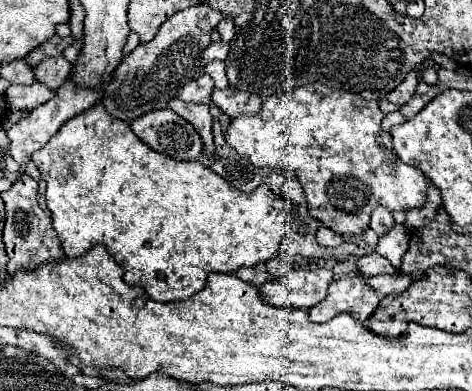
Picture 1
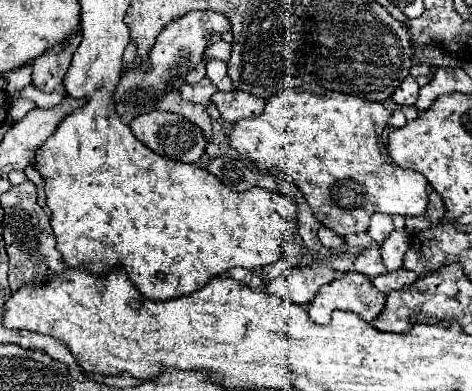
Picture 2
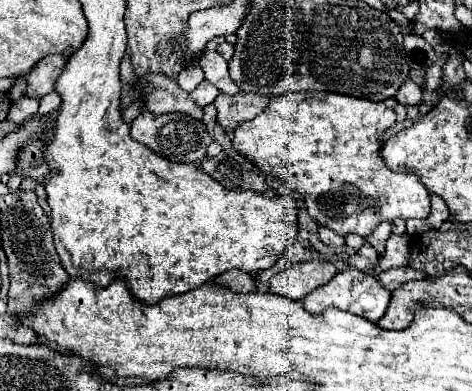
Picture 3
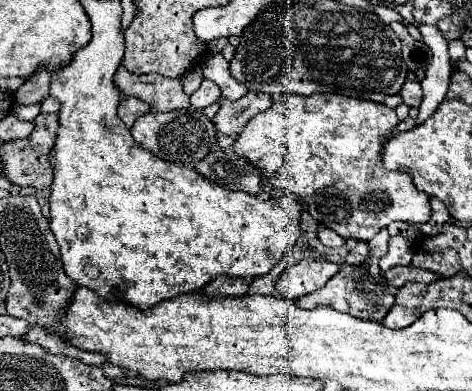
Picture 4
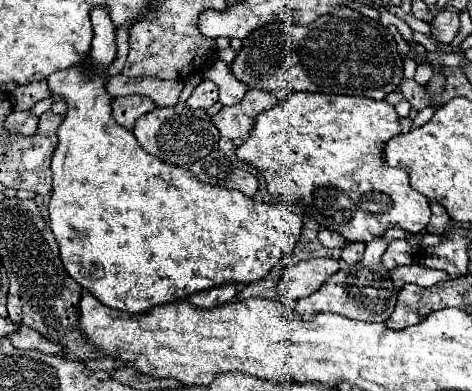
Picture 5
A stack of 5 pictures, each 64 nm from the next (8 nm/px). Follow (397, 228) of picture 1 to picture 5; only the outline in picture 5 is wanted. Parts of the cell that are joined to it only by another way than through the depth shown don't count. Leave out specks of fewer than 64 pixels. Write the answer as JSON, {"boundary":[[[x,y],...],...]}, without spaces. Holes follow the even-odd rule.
{"boundary":[[[394,240],[388,244],[386,254],[382,256],[382,264],[386,270],[392,270],[396,266],[414,264],[414,248],[408,240]]]}

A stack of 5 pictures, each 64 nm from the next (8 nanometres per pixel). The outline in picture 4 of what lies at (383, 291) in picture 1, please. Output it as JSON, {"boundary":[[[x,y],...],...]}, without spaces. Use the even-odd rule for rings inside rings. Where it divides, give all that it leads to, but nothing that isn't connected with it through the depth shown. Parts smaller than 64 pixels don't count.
{"boundary":[[[394,266],[394,268],[384,272],[384,278],[386,278],[388,286],[400,288],[406,282],[424,282],[424,284],[428,282],[430,284],[438,276],[428,272],[428,270],[420,270],[420,268],[412,268],[412,266]]]}

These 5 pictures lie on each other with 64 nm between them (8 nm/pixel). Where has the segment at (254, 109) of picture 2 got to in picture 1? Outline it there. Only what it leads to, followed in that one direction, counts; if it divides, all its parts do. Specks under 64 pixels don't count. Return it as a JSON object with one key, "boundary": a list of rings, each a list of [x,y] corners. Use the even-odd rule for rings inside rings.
{"boundary":[[[214,88],[212,102],[230,118],[236,118],[240,114],[256,114],[262,106],[260,96],[242,92],[242,90],[234,90],[234,88],[224,88],[224,90]]]}

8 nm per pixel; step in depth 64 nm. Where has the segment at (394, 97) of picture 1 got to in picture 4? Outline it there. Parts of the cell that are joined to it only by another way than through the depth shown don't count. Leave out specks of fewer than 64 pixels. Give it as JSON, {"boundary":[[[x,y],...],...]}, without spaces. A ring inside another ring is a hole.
{"boundary":[[[406,80],[402,90],[400,90],[400,96],[402,96],[402,102],[408,104],[408,106],[420,106],[422,102],[422,88],[420,88],[420,82],[412,82],[412,80]]]}

